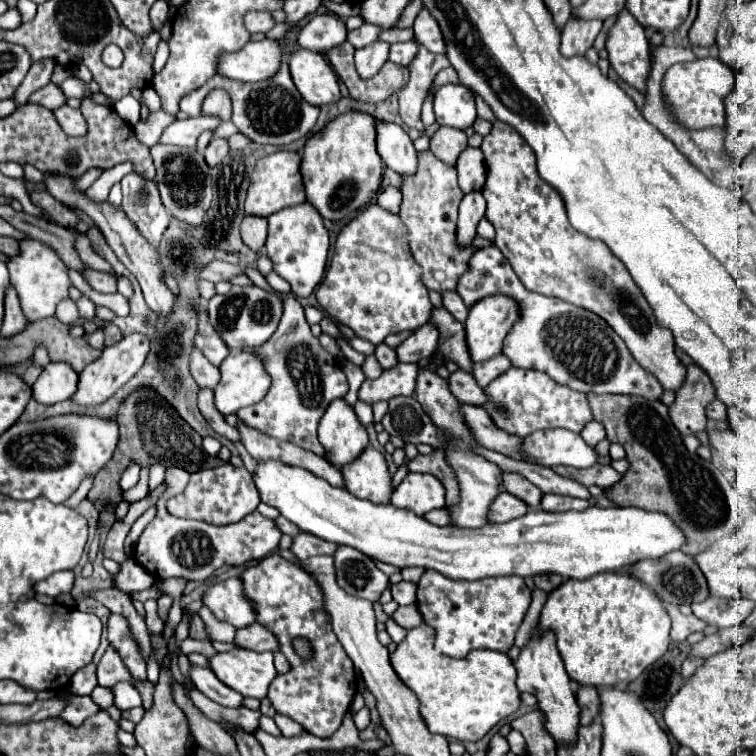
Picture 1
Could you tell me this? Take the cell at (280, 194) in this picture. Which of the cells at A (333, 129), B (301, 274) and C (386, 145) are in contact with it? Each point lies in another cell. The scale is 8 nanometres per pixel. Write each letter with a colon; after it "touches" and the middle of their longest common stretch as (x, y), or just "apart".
A: touches (301, 176)
B: touches (286, 207)
C: apart

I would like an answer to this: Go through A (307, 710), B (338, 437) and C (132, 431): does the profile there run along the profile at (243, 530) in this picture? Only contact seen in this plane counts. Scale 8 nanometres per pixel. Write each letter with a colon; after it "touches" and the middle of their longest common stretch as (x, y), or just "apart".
A: touches (262, 558)
B: apart
C: touches (179, 467)

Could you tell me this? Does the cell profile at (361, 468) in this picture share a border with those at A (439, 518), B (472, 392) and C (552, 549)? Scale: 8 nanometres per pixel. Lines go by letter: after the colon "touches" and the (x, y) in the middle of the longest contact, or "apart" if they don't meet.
A: apart
B: apart
C: touches (364, 498)

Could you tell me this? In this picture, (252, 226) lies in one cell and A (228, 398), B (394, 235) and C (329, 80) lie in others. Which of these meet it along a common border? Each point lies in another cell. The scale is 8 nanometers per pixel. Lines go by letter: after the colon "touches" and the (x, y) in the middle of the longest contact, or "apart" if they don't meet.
A: apart
B: apart
C: apart

